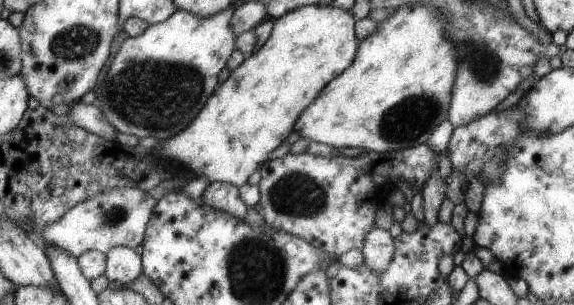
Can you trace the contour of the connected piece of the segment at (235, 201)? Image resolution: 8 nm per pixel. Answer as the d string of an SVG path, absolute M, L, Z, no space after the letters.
M227 182L210 183L202 193L202 200L213 209L244 219L247 205L241 199L240 188Z

